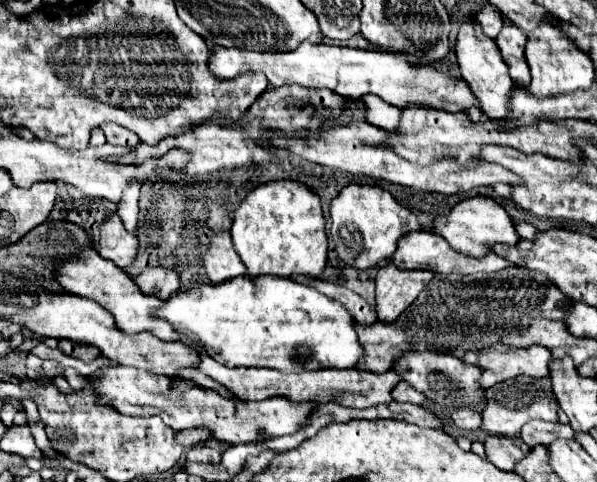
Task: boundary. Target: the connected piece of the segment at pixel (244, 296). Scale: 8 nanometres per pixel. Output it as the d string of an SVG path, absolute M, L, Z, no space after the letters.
M238 276L224 284L200 284L196 288L178 290L166 300L166 304L156 312L164 316L178 332L196 338L204 350L226 366L246 366L246 368L276 368L282 372L302 372L320 368L356 368L364 350L358 342L356 322L342 302L332 300L318 290L298 284L294 280L276 280L274 276L260 276L260 280L248 280L248 276Z

